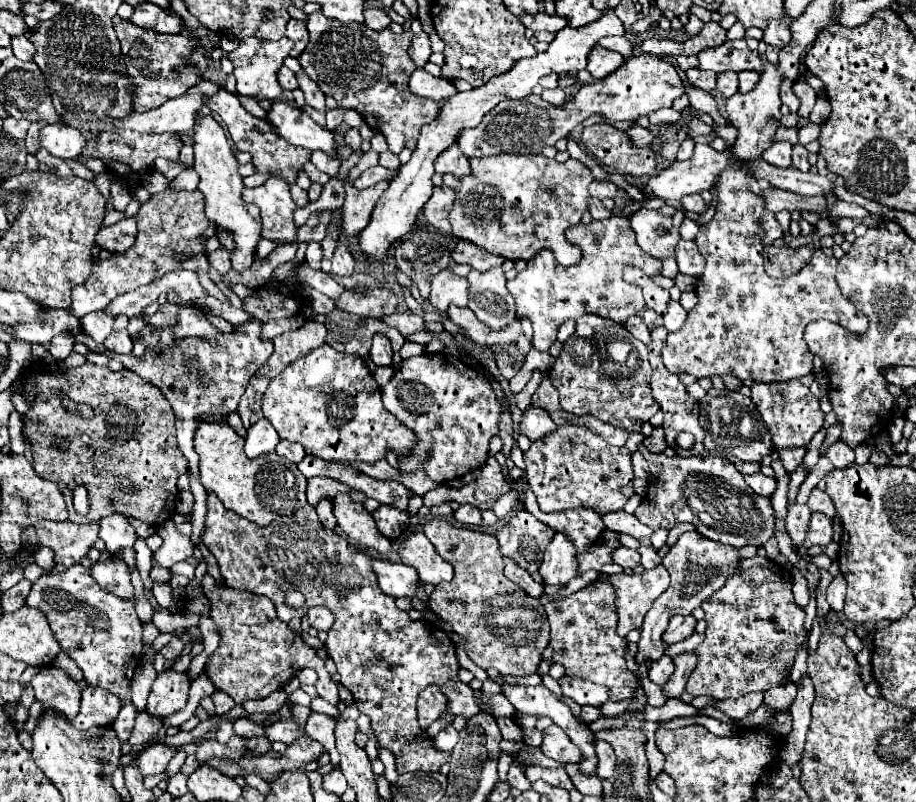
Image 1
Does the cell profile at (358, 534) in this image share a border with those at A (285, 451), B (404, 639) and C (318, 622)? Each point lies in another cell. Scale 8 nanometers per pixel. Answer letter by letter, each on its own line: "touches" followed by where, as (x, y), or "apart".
A: apart
B: touches (349, 540)
C: apart

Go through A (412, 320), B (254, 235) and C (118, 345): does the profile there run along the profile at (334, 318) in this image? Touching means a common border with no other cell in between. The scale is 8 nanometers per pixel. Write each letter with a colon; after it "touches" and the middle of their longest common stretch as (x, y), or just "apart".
A: touches (394, 328)
B: apart
C: apart

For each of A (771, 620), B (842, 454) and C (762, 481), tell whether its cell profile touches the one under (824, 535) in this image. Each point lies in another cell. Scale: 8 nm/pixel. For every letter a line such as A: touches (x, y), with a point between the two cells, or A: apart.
A: apart
B: apart
C: apart

